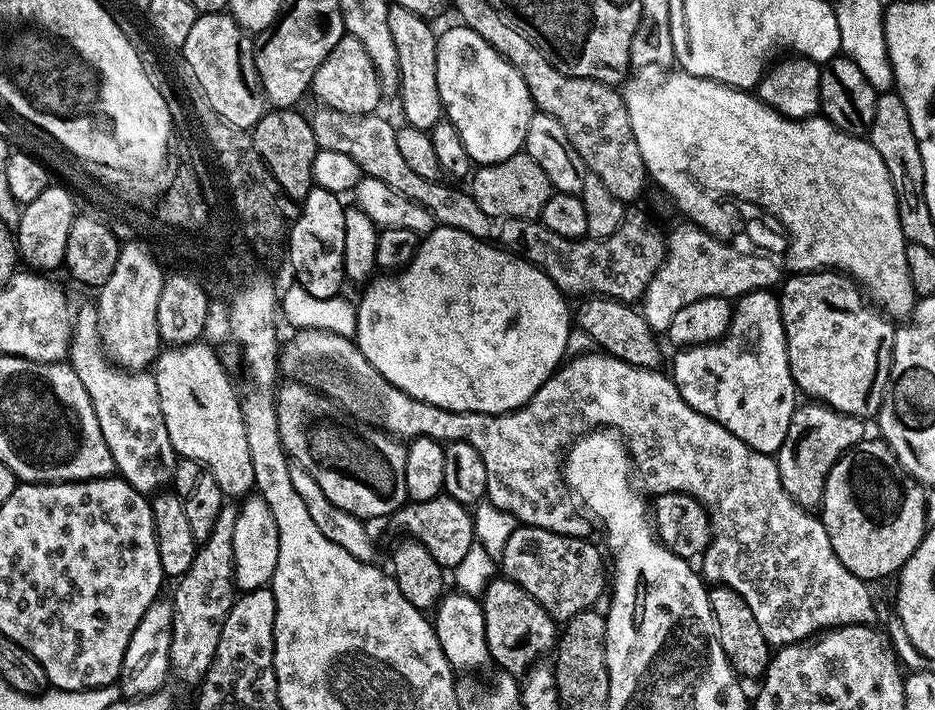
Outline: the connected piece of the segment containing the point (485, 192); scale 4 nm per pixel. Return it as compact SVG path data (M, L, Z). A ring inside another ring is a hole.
M524 150L497 164L477 167L471 173L471 180L470 191L474 202L478 202L478 206L482 206L482 210L488 216L537 219L542 206L546 206L549 196L554 191L552 183L546 178L546 170L542 170L542 166L538 166L538 162L534 162L534 158L530 158Z

